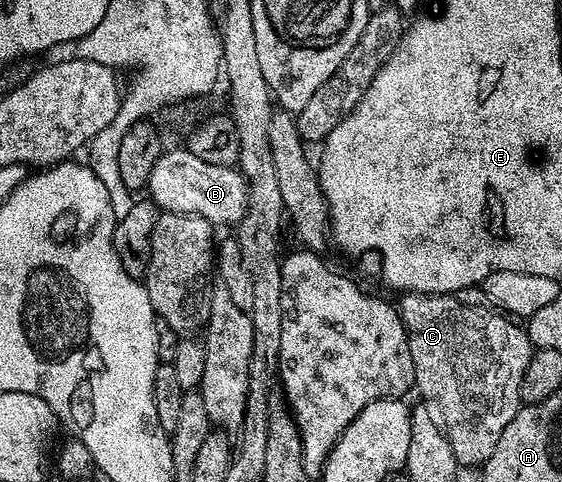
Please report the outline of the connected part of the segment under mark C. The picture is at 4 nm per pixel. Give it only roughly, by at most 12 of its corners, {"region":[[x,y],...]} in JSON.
{"region":[[399,299],[415,388],[483,466],[534,352],[505,314]]}

